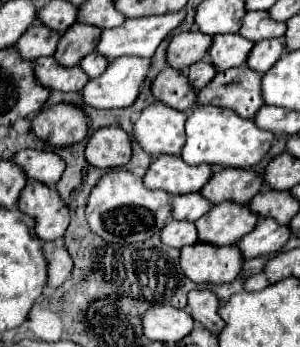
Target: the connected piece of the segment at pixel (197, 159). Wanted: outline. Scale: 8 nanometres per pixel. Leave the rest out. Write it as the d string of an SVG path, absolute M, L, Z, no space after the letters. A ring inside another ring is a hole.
M196 107L194 113L186 119L186 145L182 147L180 157L188 165L216 165L216 167L234 167L250 169L258 165L270 149L274 133L262 131L254 125L252 119L242 119L234 111L218 107Z

